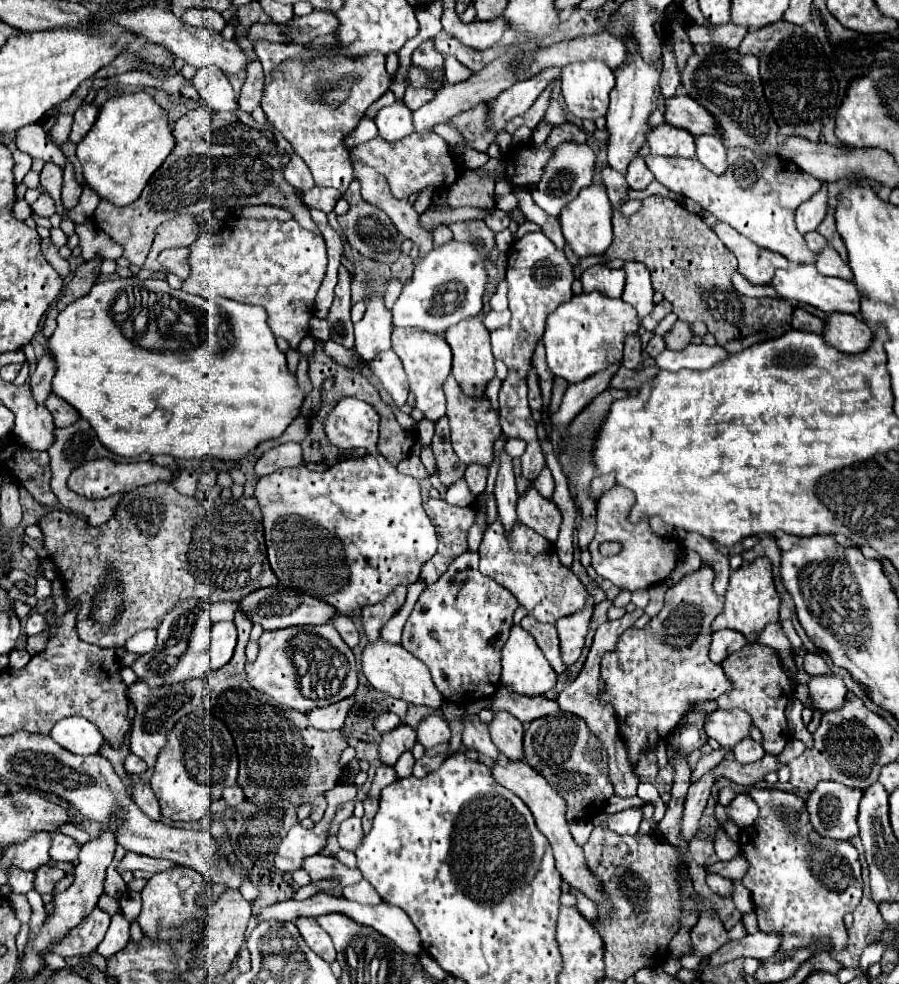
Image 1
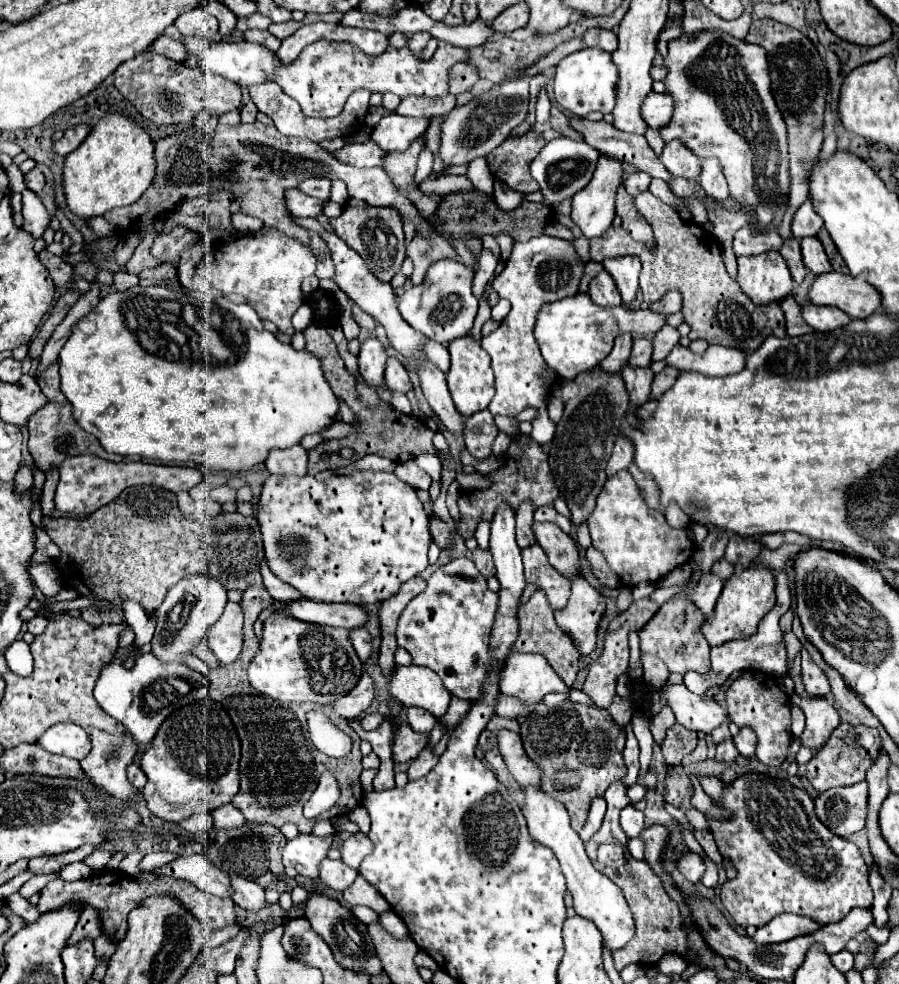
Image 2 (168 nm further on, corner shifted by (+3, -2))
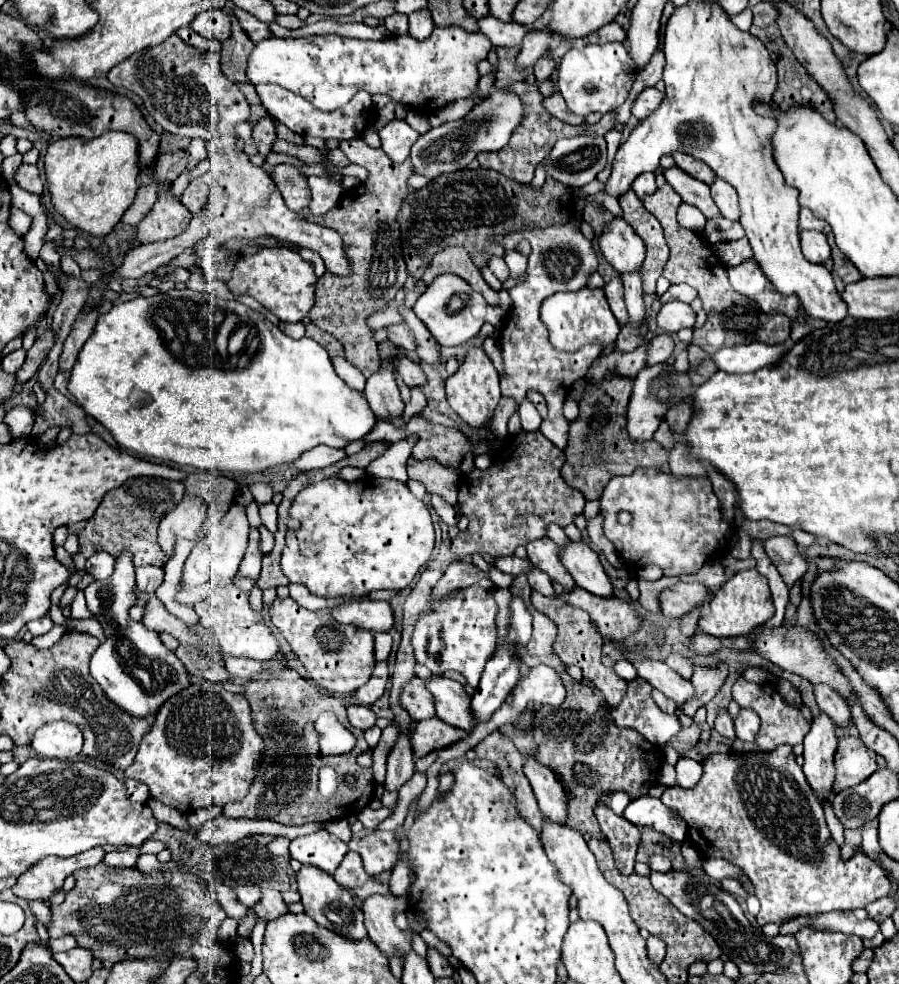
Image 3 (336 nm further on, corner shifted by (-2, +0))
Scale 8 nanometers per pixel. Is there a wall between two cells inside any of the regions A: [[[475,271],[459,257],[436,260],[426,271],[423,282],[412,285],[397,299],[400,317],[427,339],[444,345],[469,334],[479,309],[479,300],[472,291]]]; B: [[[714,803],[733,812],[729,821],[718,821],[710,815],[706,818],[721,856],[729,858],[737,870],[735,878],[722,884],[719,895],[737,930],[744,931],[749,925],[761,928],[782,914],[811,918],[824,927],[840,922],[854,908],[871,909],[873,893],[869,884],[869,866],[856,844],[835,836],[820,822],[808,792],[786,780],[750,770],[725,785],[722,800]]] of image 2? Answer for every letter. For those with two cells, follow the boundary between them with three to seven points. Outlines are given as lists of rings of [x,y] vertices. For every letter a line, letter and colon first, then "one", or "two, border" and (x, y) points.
A: one
B: one

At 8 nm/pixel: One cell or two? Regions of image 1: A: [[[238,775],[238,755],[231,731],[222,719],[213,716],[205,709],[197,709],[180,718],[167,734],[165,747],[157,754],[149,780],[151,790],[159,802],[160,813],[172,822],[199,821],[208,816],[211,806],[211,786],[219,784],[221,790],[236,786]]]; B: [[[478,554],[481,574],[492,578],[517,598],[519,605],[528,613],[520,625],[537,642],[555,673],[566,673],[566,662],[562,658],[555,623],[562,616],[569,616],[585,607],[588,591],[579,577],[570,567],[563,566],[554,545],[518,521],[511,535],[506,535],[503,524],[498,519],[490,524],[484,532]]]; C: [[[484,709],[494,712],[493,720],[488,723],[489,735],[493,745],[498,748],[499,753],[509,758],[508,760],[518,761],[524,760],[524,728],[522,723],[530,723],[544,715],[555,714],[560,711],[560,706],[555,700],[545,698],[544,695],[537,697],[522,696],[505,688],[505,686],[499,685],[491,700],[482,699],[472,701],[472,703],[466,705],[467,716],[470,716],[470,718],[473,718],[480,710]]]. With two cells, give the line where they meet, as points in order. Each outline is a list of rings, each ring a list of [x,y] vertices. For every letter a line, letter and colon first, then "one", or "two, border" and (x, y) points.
A: one
B: two, border (528, 615), (530, 614), (540, 621), (554, 623)
C: two, border (494, 713), (498, 710), (508, 711), (522, 722)

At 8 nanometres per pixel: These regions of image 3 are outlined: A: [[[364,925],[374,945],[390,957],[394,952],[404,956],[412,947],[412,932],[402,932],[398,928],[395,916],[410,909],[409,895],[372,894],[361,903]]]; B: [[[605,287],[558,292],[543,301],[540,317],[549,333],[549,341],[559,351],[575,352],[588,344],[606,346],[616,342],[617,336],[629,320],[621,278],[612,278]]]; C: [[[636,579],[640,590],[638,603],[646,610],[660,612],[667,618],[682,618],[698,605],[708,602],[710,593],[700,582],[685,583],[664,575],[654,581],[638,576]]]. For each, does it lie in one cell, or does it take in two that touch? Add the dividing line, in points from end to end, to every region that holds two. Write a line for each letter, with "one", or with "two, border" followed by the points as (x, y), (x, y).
A: one
B: two, border (602, 289), (610, 311), (622, 326)
C: two, border (678, 581), (673, 585), (667, 586), (659, 594), (660, 611)

